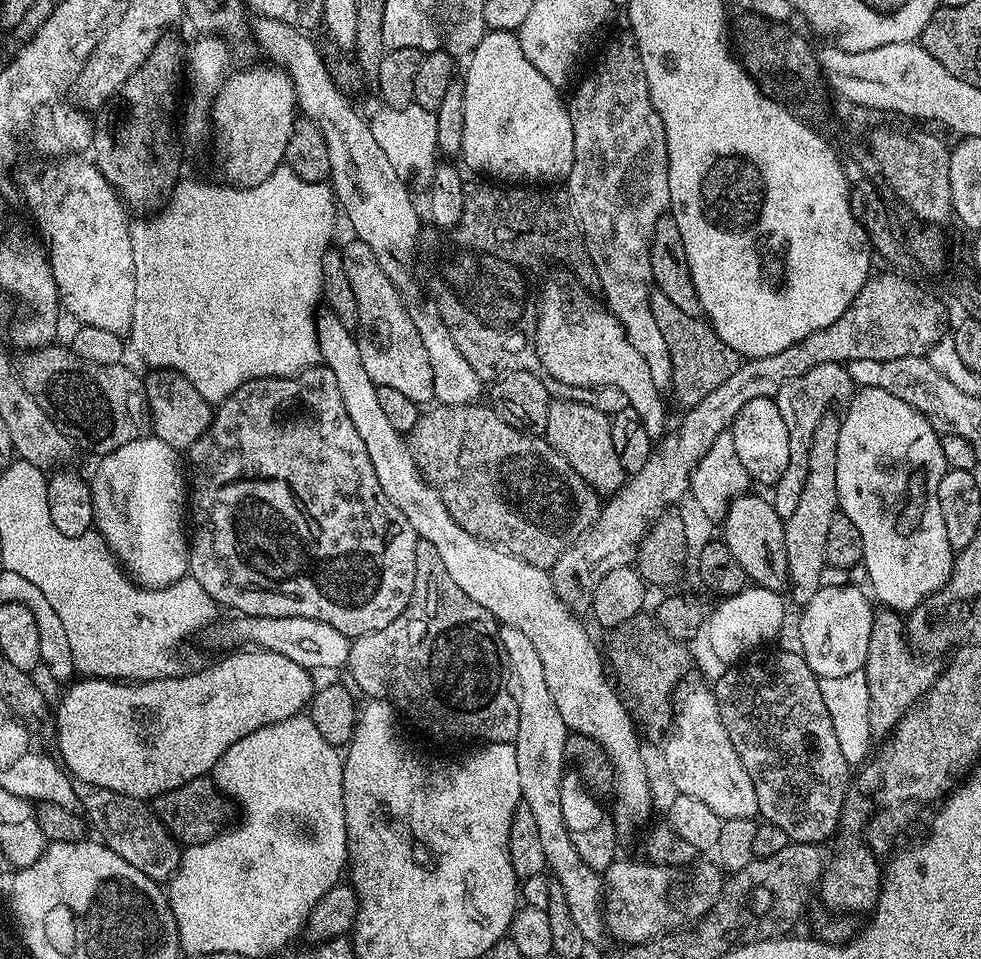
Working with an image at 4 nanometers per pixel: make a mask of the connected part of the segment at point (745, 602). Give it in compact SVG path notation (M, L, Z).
M755 586L743 588L733 596L723 597L713 612L711 609L706 620L706 636L708 634L708 644L713 654L720 660L740 662L751 657L755 648L770 643L784 624L784 598L779 592Z

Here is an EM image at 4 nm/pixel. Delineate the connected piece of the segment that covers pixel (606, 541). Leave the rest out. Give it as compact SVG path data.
M888 271L892 272L886 273L885 276L869 275L868 281L864 283L862 290L854 298L854 302L850 302L848 309L834 322L830 322L830 326L826 326L822 330L814 330L814 334L806 334L806 338L802 338L802 342L794 342L790 346L786 346L786 350L778 350L778 354L766 354L757 360L745 359L740 368L734 370L734 374L730 374L730 378L726 378L726 382L722 382L722 386L718 386L718 390L706 394L706 398L702 398L702 402L698 402L683 413L684 417L681 418L676 432L669 431L659 441L657 448L646 462L646 466L642 466L642 470L631 473L627 477L624 487L607 499L602 508L602 518L597 520L587 532L580 535L564 551L562 558L558 558L558 562L554 562L554 566L550 570L552 585L558 598L567 608L587 609L591 605L592 592L598 586L598 582L602 582L602 578L606 578L606 574L610 574L610 570L627 568L635 561L636 549L652 531L652 525L656 523L662 513L669 511L671 504L668 503L671 500L680 500L686 496L690 488L691 474L698 466L698 462L704 457L706 450L710 450L710 446L714 446L714 438L718 438L718 434L731 429L738 410L742 410L742 406L746 406L746 402L754 402L754 398L763 396L775 398L778 390L782 390L782 386L786 386L786 382L790 382L790 378L798 378L798 374L806 374L806 370L814 370L814 366L822 366L822 362L847 365L853 360L889 360L907 356L924 356L935 346L936 341L941 339L943 333L940 332L944 328L943 314L938 309L932 308L927 294L914 281L899 276L896 273L899 271Z

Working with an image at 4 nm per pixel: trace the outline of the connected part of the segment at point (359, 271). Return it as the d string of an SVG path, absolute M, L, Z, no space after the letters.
M355 238L349 240L345 248L339 249L339 254L344 277L350 282L350 290L354 290L358 302L354 335L358 354L362 354L362 366L366 366L366 374L370 374L378 386L390 386L406 394L410 402L427 405L434 397L434 370L430 354L426 354L426 346L422 346L422 334L418 334L408 313L408 304L394 282L386 278L386 270L378 266L374 250L370 250L366 242Z

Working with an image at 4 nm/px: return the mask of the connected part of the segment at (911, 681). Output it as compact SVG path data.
M877 611L872 618L870 650L862 669L866 674L866 686L870 686L870 730L873 737L887 737L900 719L928 695L937 680L938 668L932 665L935 663L919 664L915 658L906 639L906 624L901 613Z

